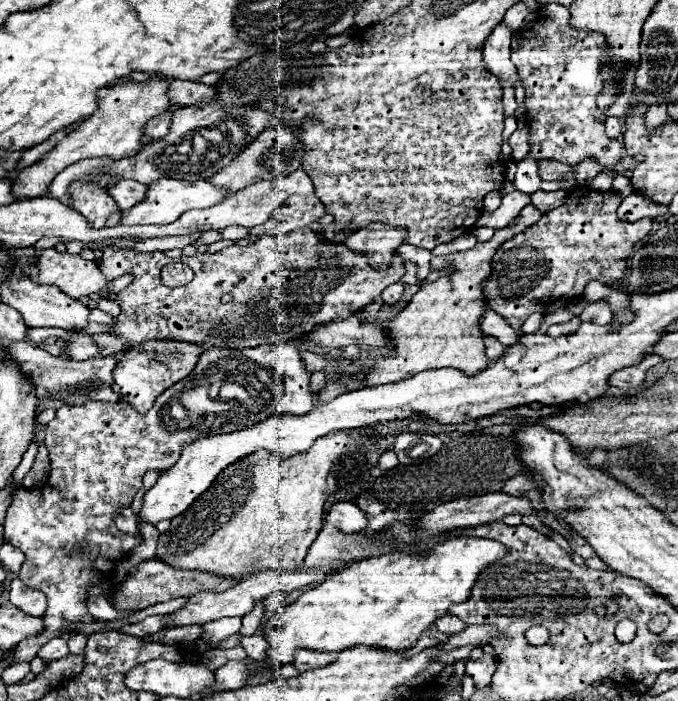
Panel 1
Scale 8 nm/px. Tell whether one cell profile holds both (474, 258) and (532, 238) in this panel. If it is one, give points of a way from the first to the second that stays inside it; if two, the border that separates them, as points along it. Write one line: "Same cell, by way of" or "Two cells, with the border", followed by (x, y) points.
Two cells, with the border (484, 284), (491, 276), (491, 261), (499, 247), (515, 235), (526, 231), (527, 227), (532, 227), (535, 223), (538, 223), (544, 214)

